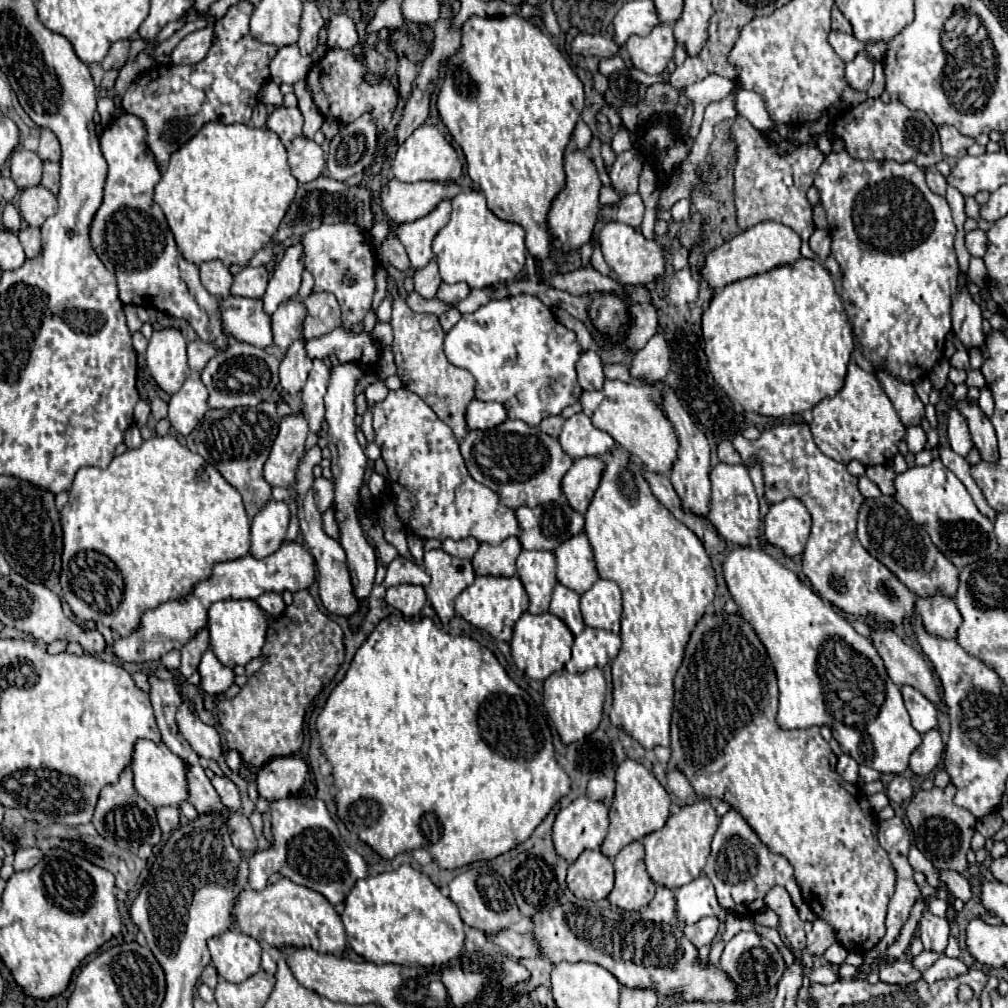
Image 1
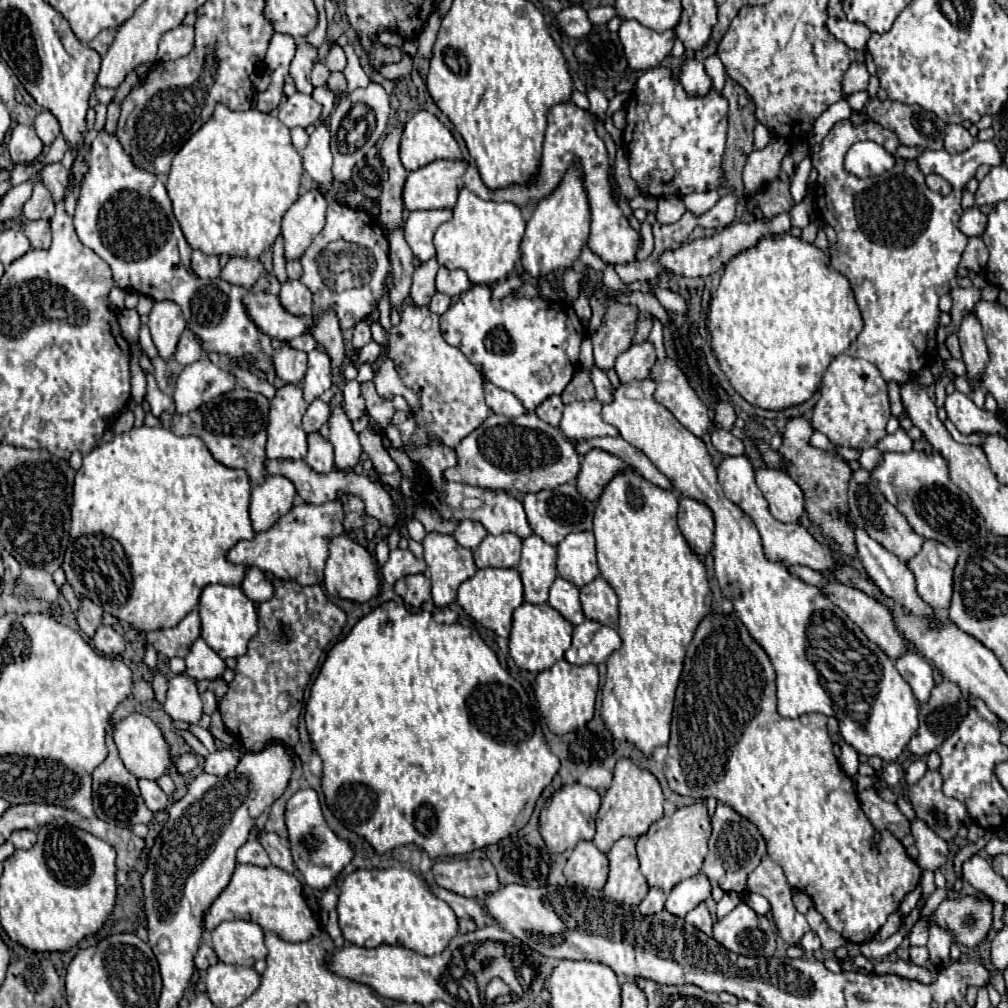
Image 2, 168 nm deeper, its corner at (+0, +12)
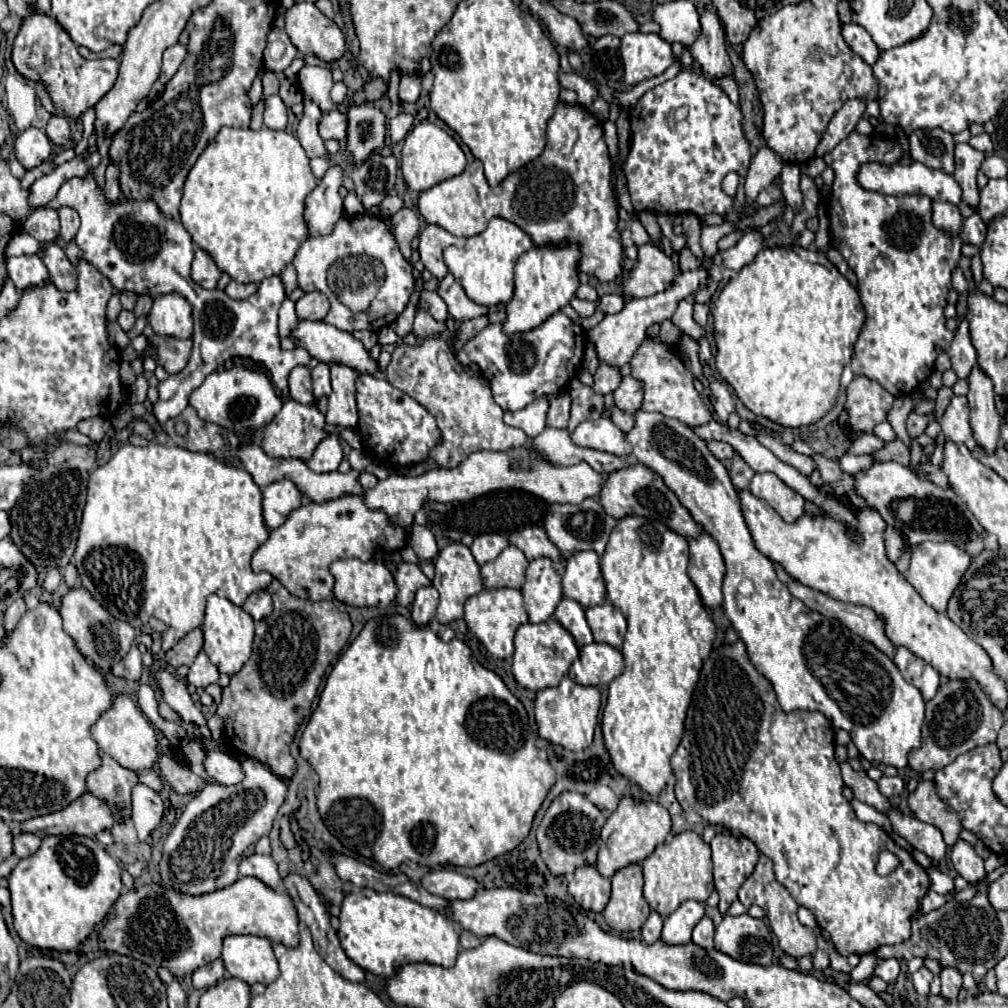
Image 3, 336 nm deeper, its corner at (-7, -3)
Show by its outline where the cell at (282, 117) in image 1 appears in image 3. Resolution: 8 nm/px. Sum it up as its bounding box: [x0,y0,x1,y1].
[319,110,347,140]

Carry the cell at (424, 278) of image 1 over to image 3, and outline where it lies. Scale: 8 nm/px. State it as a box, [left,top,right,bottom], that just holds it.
[413,310,447,338]

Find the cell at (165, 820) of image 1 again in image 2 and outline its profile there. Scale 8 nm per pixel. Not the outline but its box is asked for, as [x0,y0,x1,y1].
[138,779,168,813]

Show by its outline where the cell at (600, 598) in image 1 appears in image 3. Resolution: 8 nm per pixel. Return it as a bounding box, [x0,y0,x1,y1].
[585,604,627,648]

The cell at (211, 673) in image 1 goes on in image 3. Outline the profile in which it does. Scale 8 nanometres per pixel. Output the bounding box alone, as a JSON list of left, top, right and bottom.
[187,652,219,686]

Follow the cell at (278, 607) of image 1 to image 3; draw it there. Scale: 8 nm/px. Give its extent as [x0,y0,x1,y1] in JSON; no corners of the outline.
[243,590,273,622]

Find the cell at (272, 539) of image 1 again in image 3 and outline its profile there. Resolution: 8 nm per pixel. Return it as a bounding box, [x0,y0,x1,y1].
[263,478,303,530]

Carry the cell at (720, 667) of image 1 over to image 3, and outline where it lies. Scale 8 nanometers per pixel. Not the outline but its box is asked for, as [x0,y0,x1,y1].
[671,640,929,956]

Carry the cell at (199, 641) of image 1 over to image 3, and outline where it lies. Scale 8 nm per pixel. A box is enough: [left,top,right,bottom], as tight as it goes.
[165,628,203,668]

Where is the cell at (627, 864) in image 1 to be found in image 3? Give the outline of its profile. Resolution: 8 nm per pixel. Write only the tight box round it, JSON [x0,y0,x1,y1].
[603,864,649,932]

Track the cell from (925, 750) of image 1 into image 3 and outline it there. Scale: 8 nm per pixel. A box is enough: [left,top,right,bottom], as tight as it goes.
[909,680,1003,772]

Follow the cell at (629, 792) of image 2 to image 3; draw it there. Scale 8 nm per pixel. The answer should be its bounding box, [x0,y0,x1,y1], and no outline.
[597,798,671,878]

